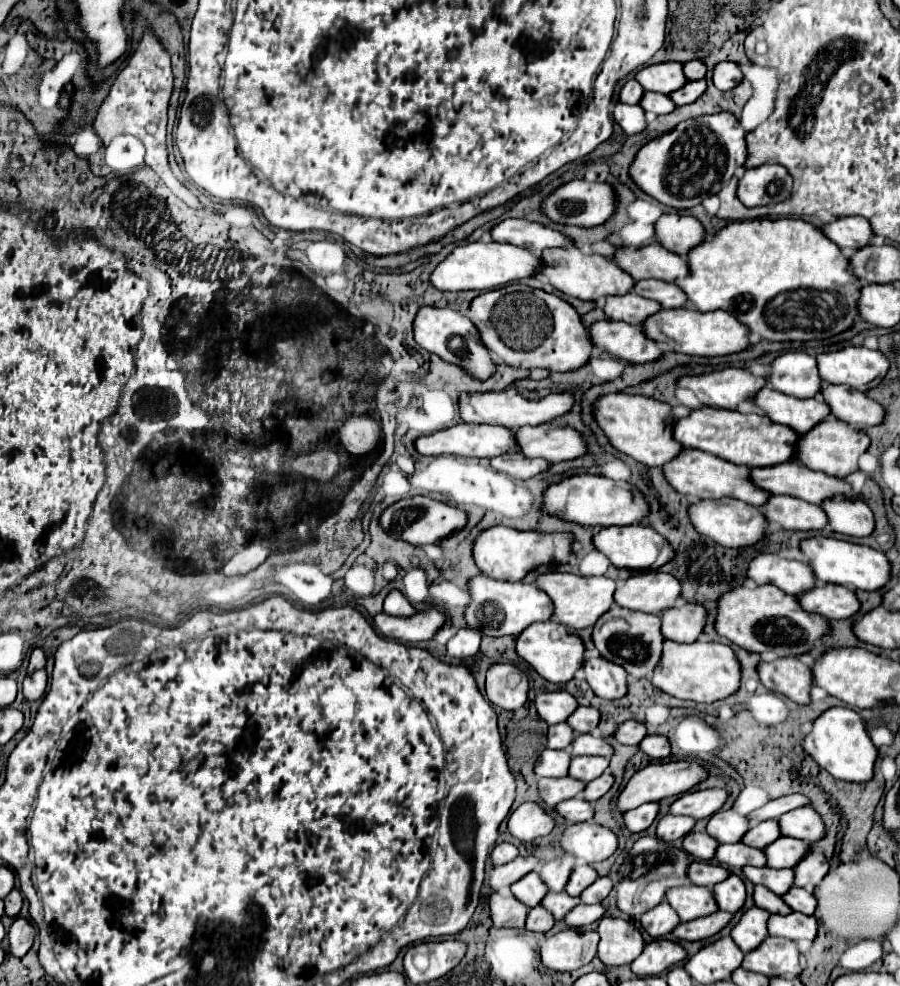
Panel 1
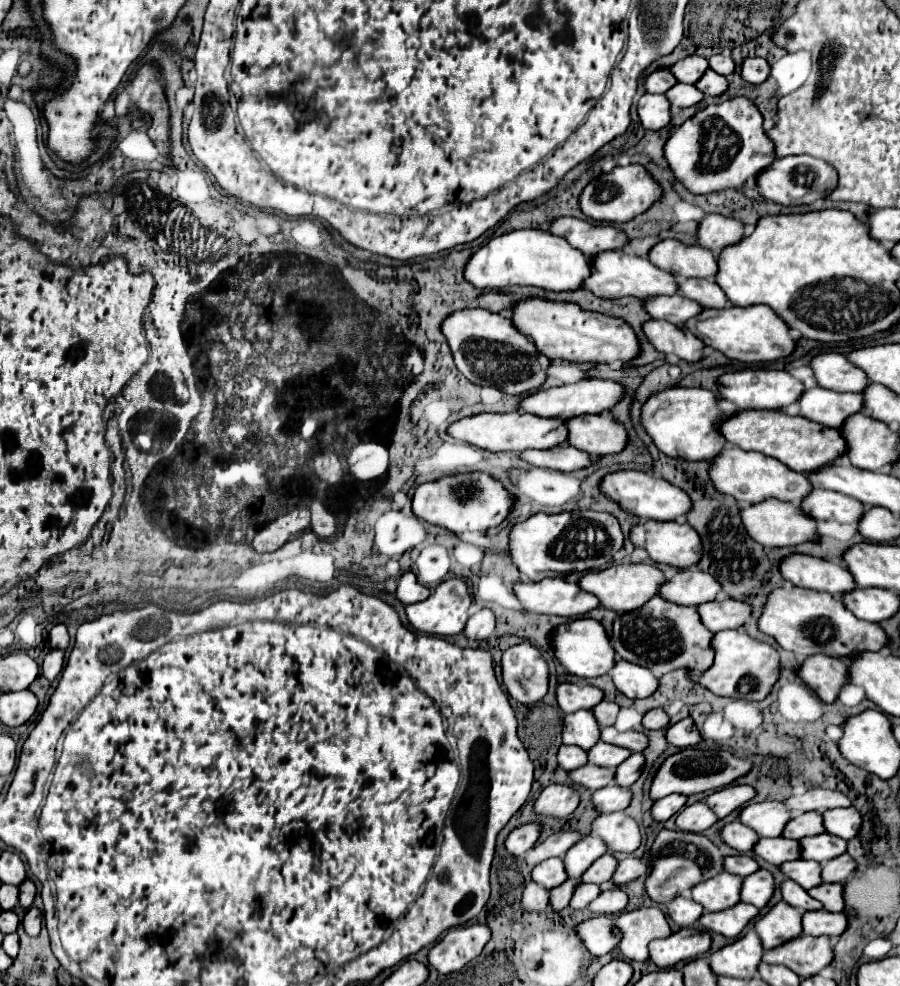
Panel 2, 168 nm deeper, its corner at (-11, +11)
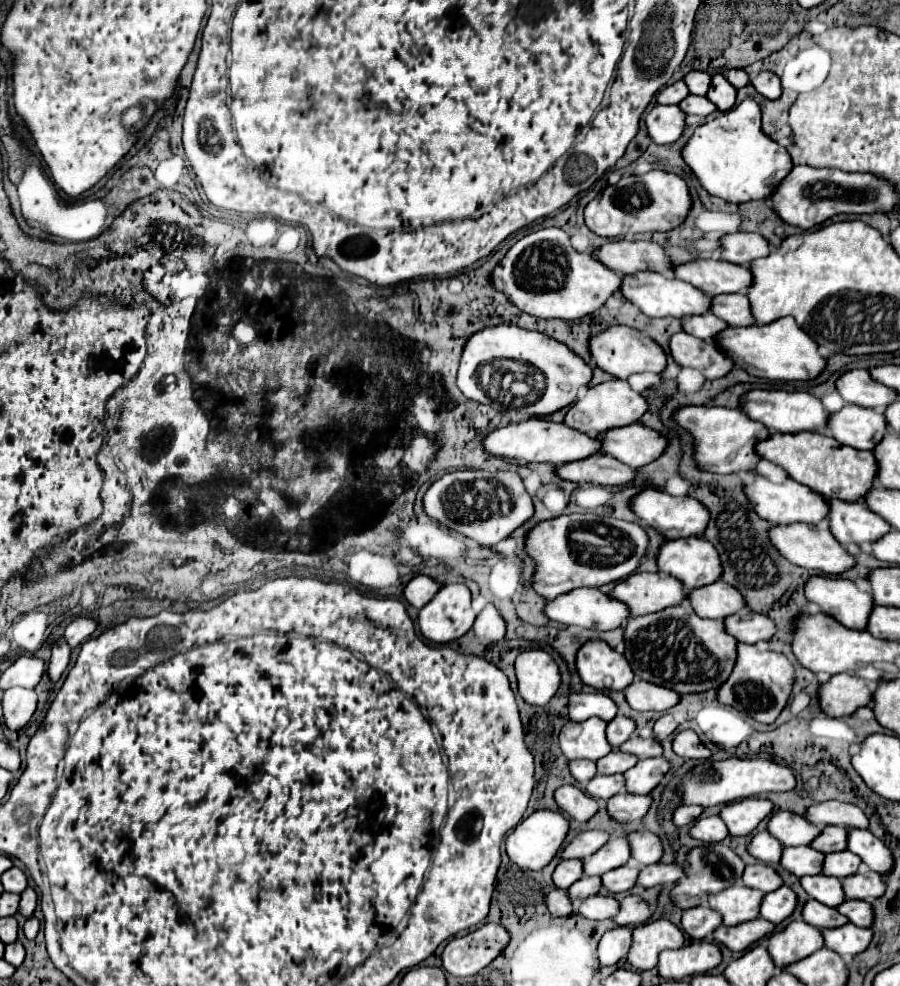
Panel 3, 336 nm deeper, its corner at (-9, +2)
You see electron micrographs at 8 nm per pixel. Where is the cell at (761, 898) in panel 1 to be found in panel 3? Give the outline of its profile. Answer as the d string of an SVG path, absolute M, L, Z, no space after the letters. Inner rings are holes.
M808 899L804 903L804 909L802 909L802 919L806 923L810 923L812 927L816 929L832 929L832 927L840 927L844 923L848 923L846 917L842 917L836 909L832 907L826 907L814 899Z

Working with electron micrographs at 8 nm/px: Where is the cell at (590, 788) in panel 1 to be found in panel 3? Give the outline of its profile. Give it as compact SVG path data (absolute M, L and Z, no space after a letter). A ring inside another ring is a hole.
M664 757L640 759L632 769L624 773L626 791L628 793L650 793L668 771L670 771L670 765Z

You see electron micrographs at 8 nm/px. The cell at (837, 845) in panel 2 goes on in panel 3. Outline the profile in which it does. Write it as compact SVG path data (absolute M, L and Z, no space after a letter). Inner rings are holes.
M842 851L842 853L828 853L824 857L824 865L822 865L822 873L830 875L830 877L848 877L852 873L856 873L860 869L860 857L850 853L850 851Z

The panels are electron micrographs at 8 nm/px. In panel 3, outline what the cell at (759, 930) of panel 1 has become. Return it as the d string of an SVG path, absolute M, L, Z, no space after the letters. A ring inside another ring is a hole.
M792 921L768 937L768 953L778 969L812 955L822 945L822 933L804 921Z

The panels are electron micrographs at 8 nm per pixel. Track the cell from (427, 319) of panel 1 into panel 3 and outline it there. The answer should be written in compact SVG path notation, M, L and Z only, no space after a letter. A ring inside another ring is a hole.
M496 325L496 327L486 327L472 333L464 343L458 377L456 377L458 389L464 393L464 397L474 399L478 403L492 405L488 391L480 385L482 381L478 381L478 367L482 363L492 363L494 359L514 359L514 361L526 363L528 371L526 371L524 383L528 385L528 391L524 395L516 395L508 391L510 393L506 395L508 401L504 399L502 407L510 411L522 411L528 415L548 415L570 405L576 397L576 391L584 387L592 377L590 367L576 353L572 353L564 343L554 341L538 331L526 331L516 325Z

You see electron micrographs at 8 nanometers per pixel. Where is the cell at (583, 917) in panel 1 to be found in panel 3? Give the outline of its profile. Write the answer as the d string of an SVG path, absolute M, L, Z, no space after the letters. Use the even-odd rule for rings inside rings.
M628 895L618 903L618 913L612 917L616 925L642 925L652 915L650 907L636 895Z

